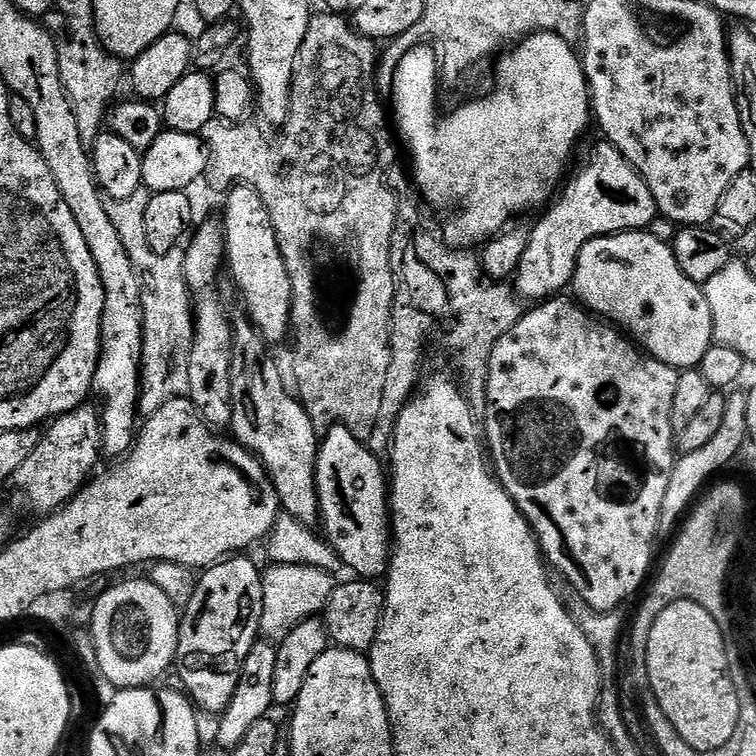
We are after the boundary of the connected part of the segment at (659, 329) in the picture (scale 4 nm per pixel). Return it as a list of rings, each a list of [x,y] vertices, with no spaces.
[[[629,230],[590,241],[580,251],[571,287],[587,311],[623,330],[649,356],[672,368],[695,369],[712,348],[712,315],[703,287],[682,274],[671,244],[658,242],[651,231]]]

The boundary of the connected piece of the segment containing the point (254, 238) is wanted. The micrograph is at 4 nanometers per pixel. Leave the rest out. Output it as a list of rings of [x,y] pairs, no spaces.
[[[239,183],[228,189],[223,197],[223,212],[226,266],[232,270],[237,286],[244,291],[247,319],[269,345],[280,344],[287,338],[288,331],[294,328],[292,287],[290,270],[286,270],[270,214],[258,194],[247,185]]]

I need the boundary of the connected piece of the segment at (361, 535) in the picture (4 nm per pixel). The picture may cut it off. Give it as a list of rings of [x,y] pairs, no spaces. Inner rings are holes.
[[[329,428],[325,436],[328,437],[319,441],[316,450],[322,535],[349,573],[360,578],[383,577],[392,555],[390,480],[385,465],[383,468],[381,457],[365,441],[350,434],[348,428]]]

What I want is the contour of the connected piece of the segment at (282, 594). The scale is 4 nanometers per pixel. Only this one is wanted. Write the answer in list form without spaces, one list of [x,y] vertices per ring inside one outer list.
[[[278,564],[268,568],[263,573],[260,633],[269,641],[279,642],[294,626],[323,613],[336,584],[331,573],[317,567]]]

